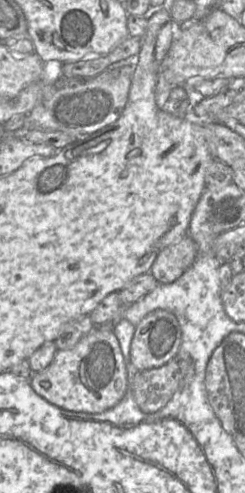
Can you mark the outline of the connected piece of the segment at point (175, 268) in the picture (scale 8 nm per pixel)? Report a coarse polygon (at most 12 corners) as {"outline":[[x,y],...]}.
{"outline":[[187,234],[165,247],[150,273],[158,284],[170,284],[197,257]]}

